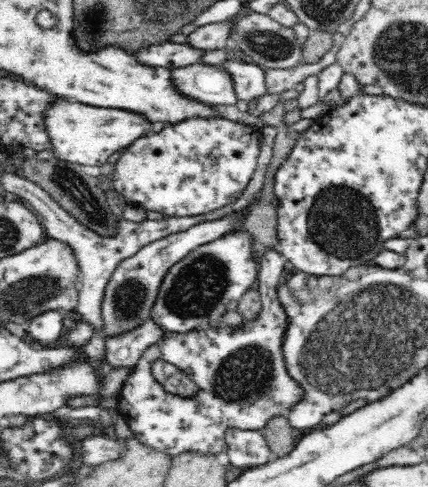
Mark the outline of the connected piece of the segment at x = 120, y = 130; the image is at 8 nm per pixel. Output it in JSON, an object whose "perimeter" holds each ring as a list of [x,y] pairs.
{"perimeter":[[[60,99],[49,110],[46,128],[54,145],[55,158],[78,165],[89,165],[99,167],[106,163],[106,159],[116,153],[122,152],[125,148],[133,145],[138,139],[153,134],[152,124],[144,115],[132,113],[124,109],[96,108],[90,105],[80,104],[67,99]]]}

